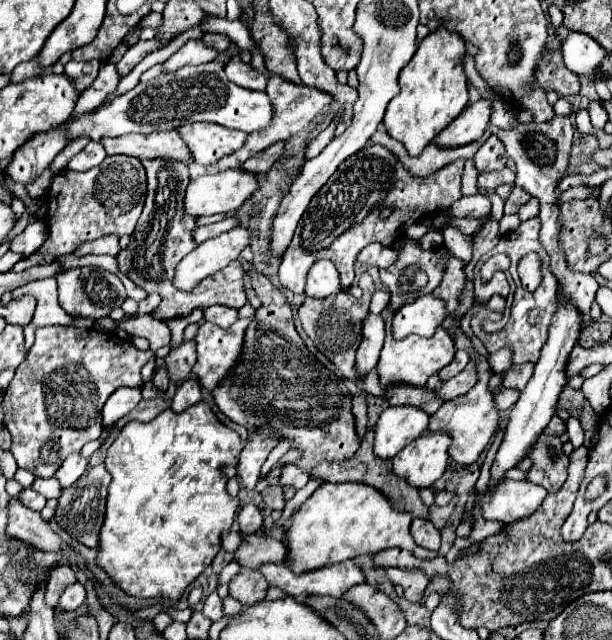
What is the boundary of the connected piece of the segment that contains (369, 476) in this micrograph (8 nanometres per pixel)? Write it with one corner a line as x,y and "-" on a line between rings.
374,427
366,431
362,447
358,449
358,453
354,455
354,459
348,459
346,463
320,463
318,467
314,467
312,477
320,477
322,481
332,481
332,483
346,483
346,481
356,481
356,483
366,483
376,487
378,491
382,491
388,499
392,499
394,507
404,509
414,513
414,517
424,517
428,519
428,507
422,503
418,489
408,485
406,479
394,475
392,471
392,461
390,459
380,459
374,455

